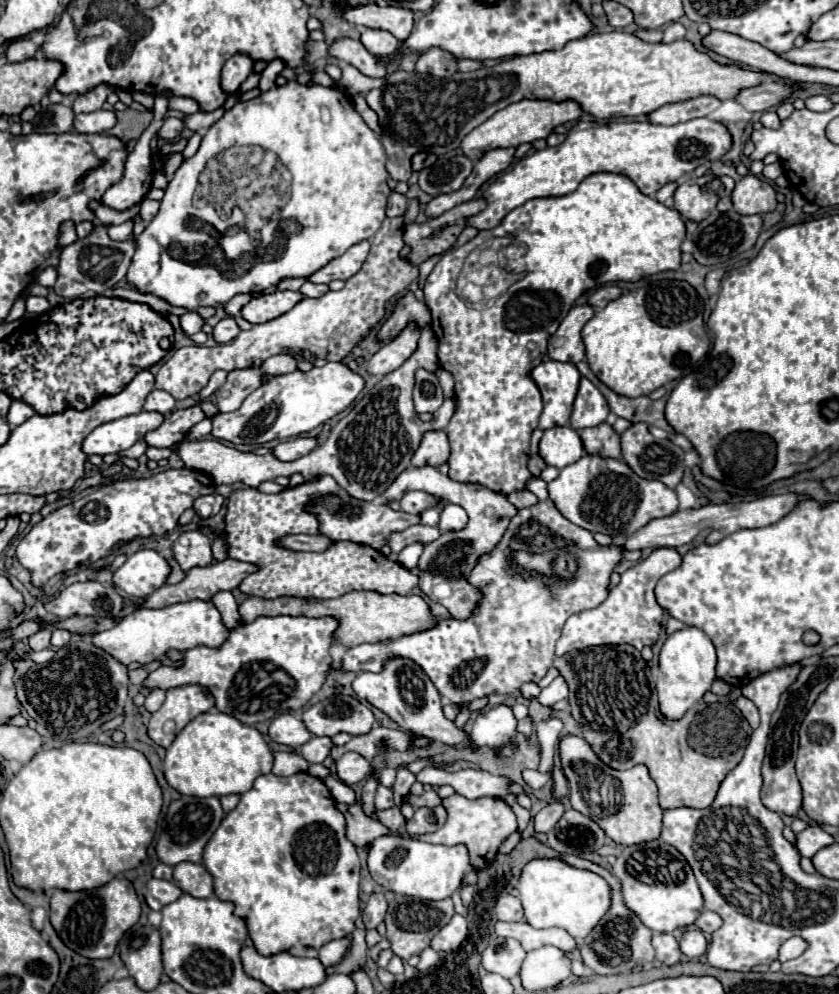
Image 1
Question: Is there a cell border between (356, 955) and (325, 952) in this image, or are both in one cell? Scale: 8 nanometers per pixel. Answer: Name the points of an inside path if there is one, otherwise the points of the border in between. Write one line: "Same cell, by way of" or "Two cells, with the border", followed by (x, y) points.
Two cells, with the border (325, 966), (338, 964), (339, 961), (343, 960), (343, 957), (346, 956), (348, 948), (350, 948), (349, 937)

